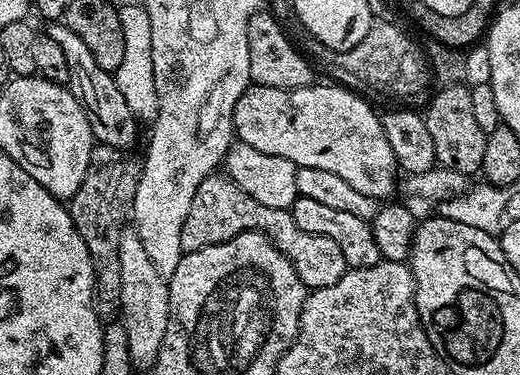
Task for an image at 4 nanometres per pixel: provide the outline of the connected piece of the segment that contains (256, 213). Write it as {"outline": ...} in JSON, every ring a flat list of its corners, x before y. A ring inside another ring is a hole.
{"outline":[[225,173,205,177,205,181,197,185,197,193,193,193,189,217,185,217,185,225,181,225,183,252,224,243,246,231,259,231,267,235,275,248,291,262,293,269,297,269,297,277,301,277,309,289,337,285,337,281,341,281,349,270,340,247,329,237,305,233,305,229,299,228,297,221,293,221,288,208,273,209,269,205,261,205,261,201,253,201,253,197,249,197,249,193,245,193,245,189,238,187]]}

